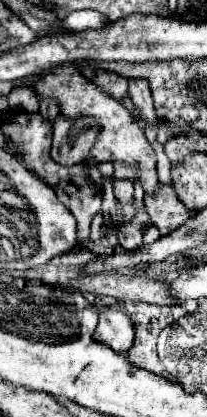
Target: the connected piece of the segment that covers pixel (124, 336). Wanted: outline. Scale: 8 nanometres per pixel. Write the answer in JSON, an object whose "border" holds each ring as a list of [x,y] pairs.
{"border":[[[105,307],[99,311],[99,325],[93,335],[95,339],[117,353],[125,353],[133,343],[133,335],[133,323],[123,311],[117,311],[115,307]]]}

